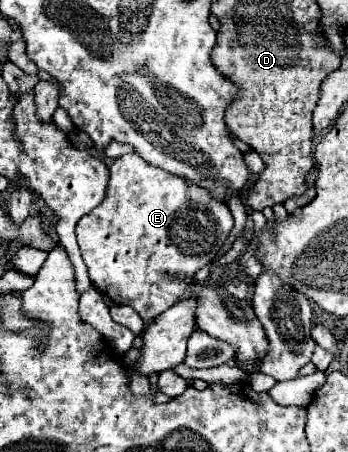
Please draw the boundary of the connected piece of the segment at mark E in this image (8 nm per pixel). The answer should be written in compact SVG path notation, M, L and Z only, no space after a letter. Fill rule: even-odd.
M133 153L115 159L115 163L109 167L105 201L101 201L101 205L93 209L93 213L87 213L77 223L75 231L83 261L89 269L91 283L113 303L133 307L139 317L149 323L165 309L175 305L179 299L183 299L189 287L185 285L185 281L171 279L171 275L183 273L185 277L193 277L217 255L231 229L233 215L229 207L221 201L213 201L209 189L201 189L189 181L183 181L183 177L153 167Z

